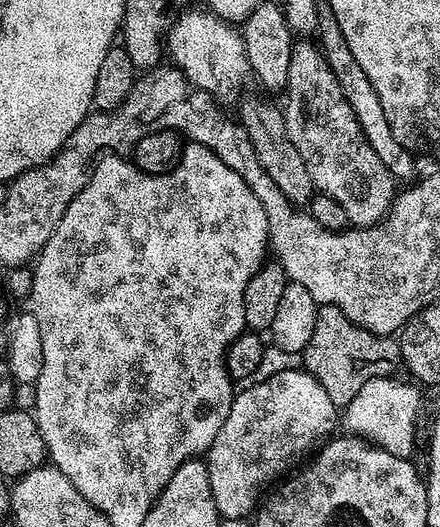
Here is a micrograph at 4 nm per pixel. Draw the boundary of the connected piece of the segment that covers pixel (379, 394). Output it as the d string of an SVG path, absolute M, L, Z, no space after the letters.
M388 376L369 380L360 387L356 397L344 407L342 425L349 434L384 448L397 458L409 460L416 447L416 433L424 409L423 390L409 380Z

